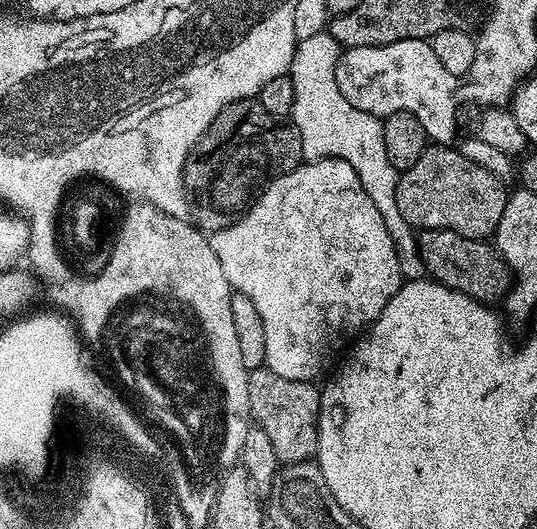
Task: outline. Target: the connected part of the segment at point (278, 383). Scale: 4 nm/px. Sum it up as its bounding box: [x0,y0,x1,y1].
[248,365,320,464]

